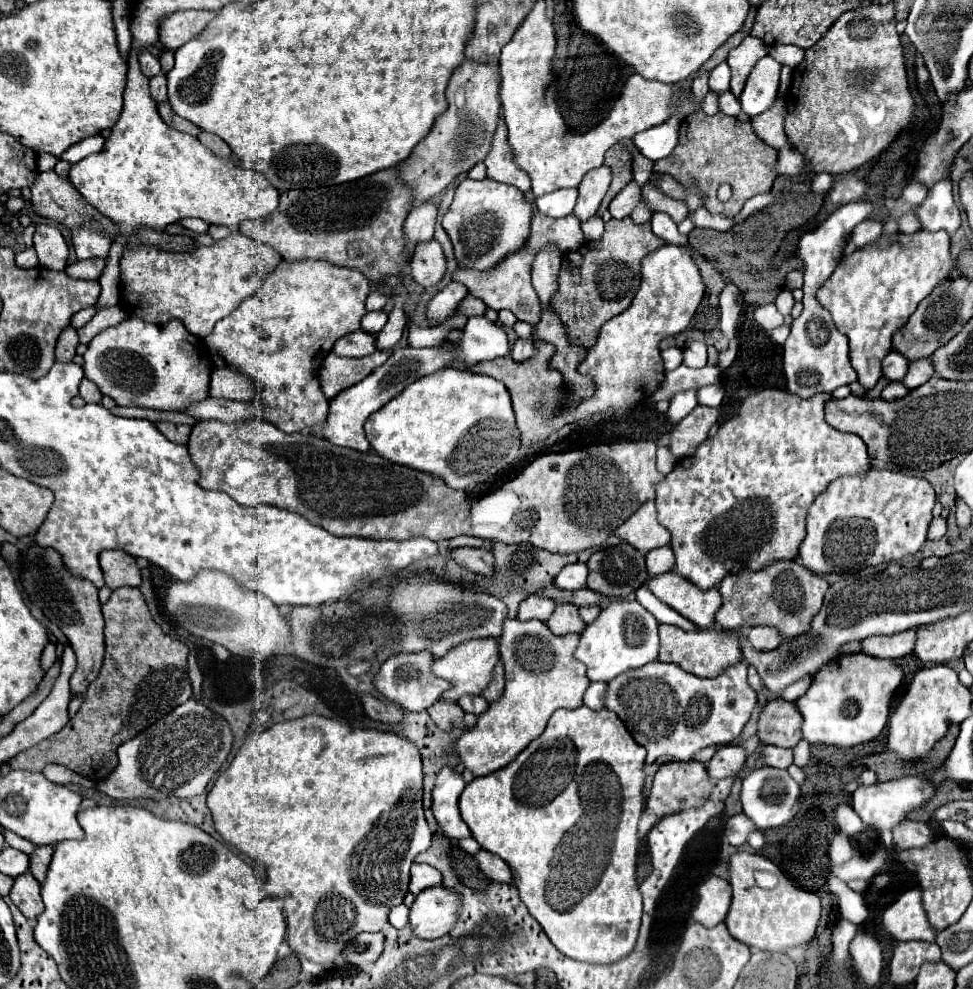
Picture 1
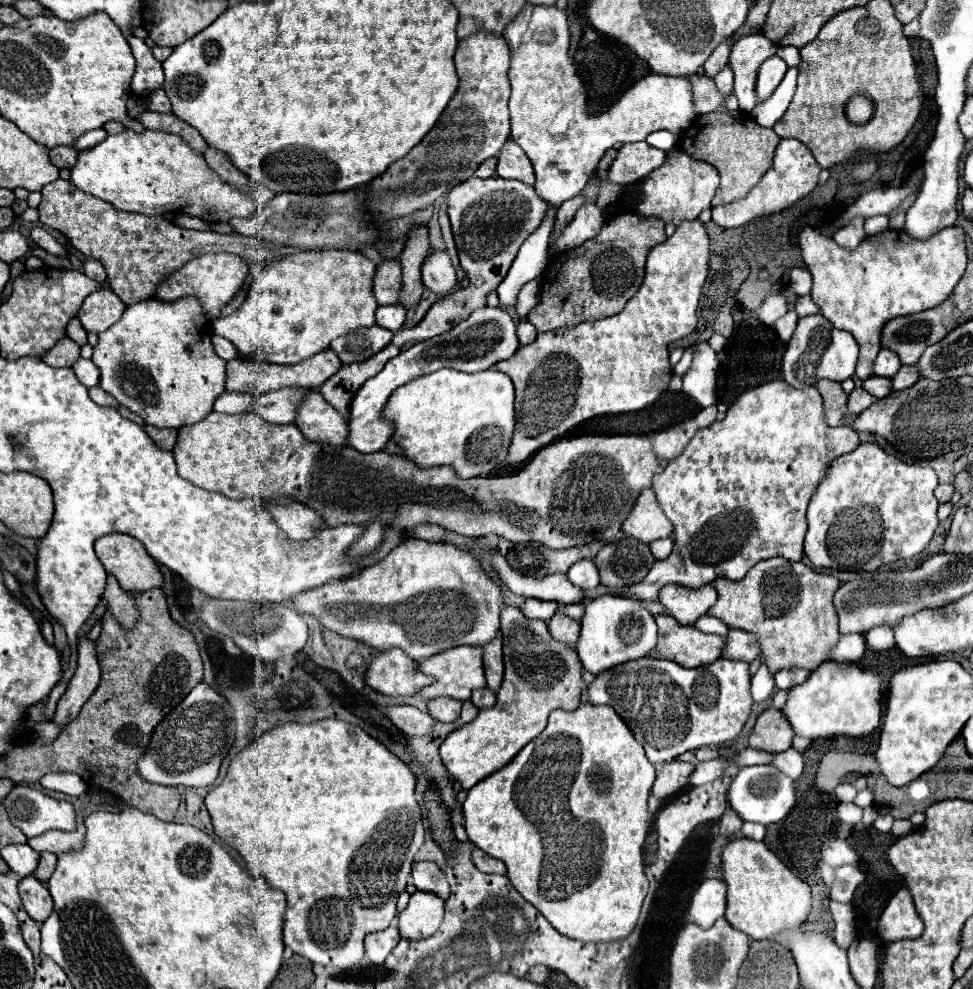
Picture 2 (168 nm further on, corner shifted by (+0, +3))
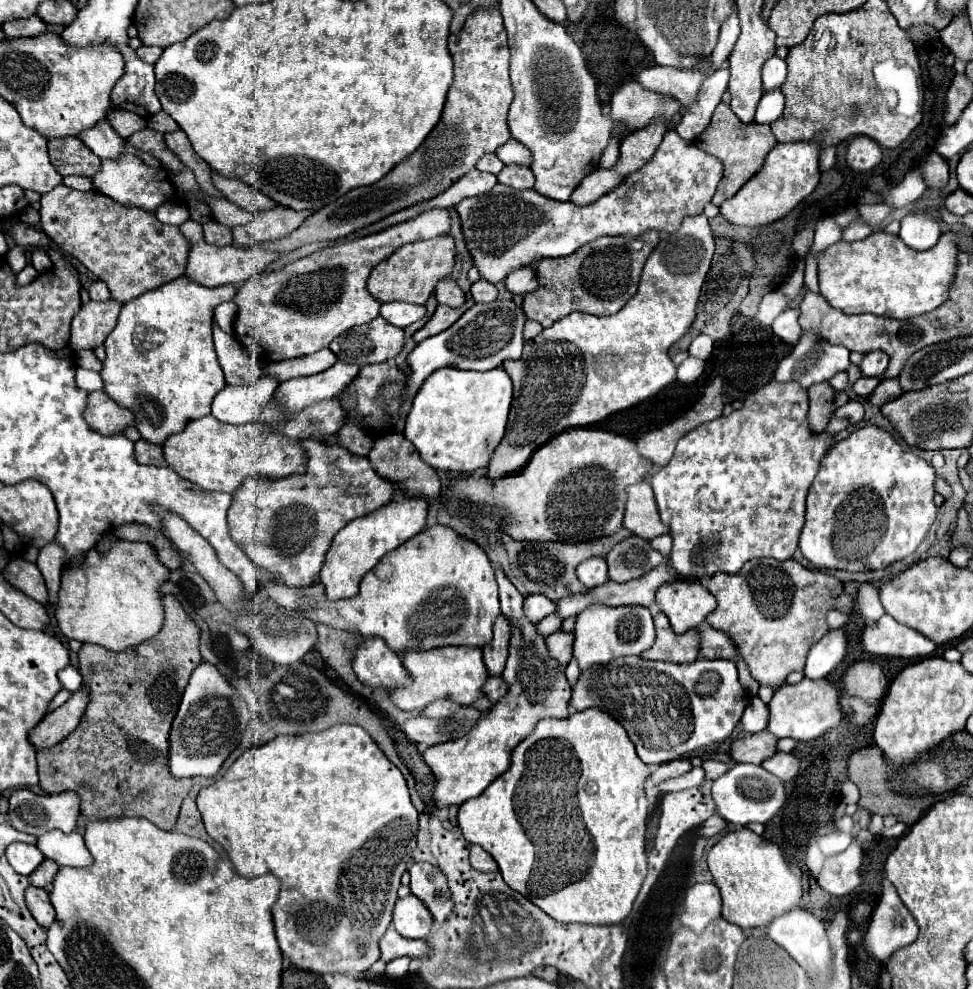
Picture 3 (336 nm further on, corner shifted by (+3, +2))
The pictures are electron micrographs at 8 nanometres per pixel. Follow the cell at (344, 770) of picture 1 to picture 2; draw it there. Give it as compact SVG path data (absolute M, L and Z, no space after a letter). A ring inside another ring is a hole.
M327 718L327 720L319 720L311 724L291 722L291 724L271 728L269 732L253 740L247 748L243 748L231 760L225 780L219 786L211 788L211 792L205 796L205 806L211 814L215 834L243 856L243 860L249 866L249 872L257 876L257 870L259 870L259 874L265 876L271 888L285 892L287 896L287 912L285 912L285 928L283 928L285 946L311 962L347 970L347 968L353 968L363 958L365 934L385 930L395 918L397 898L401 892L405 892L413 856L423 844L425 832L423 832L423 822L421 822L421 810L415 800L415 782L417 782L415 774L401 758L397 758L385 744L371 738L359 728L351 728L347 722L341 722L335 718Z

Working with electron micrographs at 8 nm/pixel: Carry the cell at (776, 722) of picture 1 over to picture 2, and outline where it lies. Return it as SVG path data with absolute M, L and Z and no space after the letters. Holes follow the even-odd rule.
M769 706L763 714L759 714L757 724L749 736L749 746L767 752L783 752L791 748L793 736L795 732L791 724L787 724L783 710Z

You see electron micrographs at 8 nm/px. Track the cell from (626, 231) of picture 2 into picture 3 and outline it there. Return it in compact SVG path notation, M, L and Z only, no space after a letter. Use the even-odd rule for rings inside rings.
M648 231L640 235L642 249L632 251L624 247L624 237L600 237L576 253L562 259L540 259L538 261L538 289L524 297L524 313L528 319L550 327L558 319L570 315L572 311L592 313L592 315L614 315L620 311L628 299L638 291L642 267L648 255L658 243L658 231Z

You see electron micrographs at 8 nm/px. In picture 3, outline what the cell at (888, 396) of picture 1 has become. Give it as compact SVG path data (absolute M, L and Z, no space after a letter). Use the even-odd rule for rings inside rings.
M860 377L860 379L852 385L852 389L854 389L856 395L860 395L860 397L868 397L868 395L876 389L878 383L880 383L880 379L876 379L876 377Z

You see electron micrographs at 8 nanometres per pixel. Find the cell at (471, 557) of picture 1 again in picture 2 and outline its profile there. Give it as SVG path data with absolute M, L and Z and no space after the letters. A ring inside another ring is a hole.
M491 550L491 564L499 580L513 592L525 598L539 598L539 600L553 600L557 604L575 604L585 600L585 592L573 586L565 574L551 574L543 580L535 580L515 572L507 560L501 556L499 550Z

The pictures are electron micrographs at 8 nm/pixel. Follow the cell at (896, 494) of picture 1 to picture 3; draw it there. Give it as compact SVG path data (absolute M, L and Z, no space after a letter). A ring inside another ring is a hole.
M860 427L846 439L836 441L820 461L820 469L808 493L806 525L800 533L800 551L818 569L886 569L912 555L926 537L938 513L938 507L932 501L934 493L934 469L926 459L904 451L902 445L882 427Z

